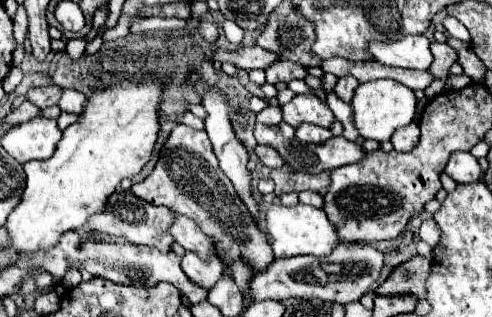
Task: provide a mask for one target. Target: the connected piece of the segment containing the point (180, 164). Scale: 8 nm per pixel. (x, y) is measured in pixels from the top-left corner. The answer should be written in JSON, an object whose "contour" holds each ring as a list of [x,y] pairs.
{"contour":[[[177,124],[165,142],[153,172],[143,182],[133,184],[131,192],[153,206],[167,206],[179,214],[193,218],[199,228],[209,234],[213,242],[217,242],[217,250],[225,254],[223,260],[229,268],[237,260],[243,260],[255,274],[259,274],[269,266],[269,262],[273,262],[273,252],[267,234],[249,214],[231,180],[219,170],[205,130],[195,130],[191,126]]]}

